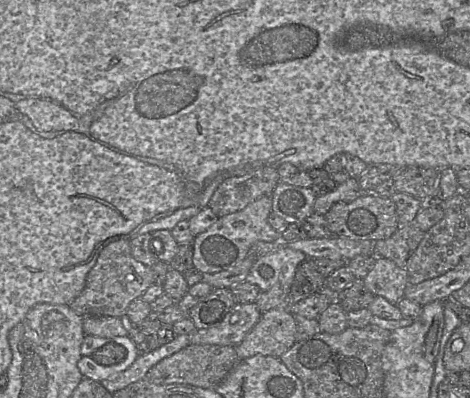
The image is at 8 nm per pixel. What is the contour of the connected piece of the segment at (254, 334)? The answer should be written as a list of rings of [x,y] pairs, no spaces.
[[[288,308],[263,313],[235,347],[239,360],[255,355],[281,357],[296,342],[296,318]]]

